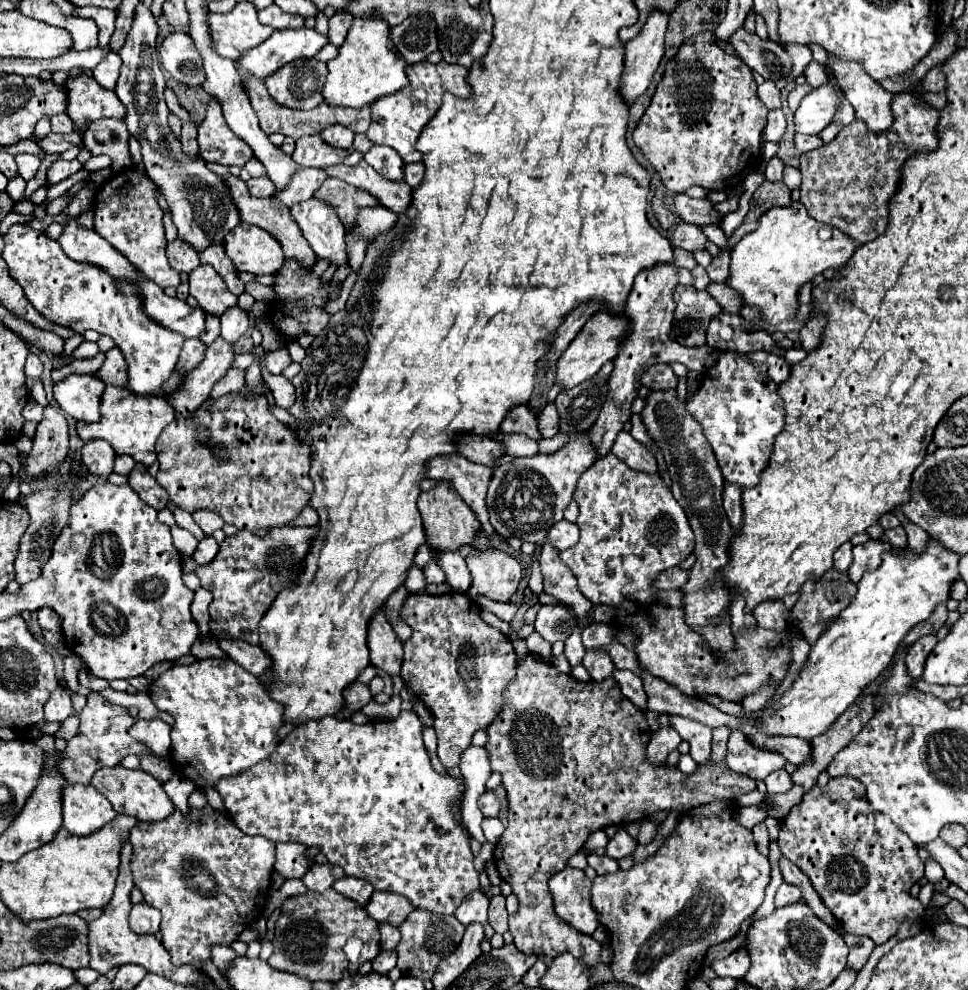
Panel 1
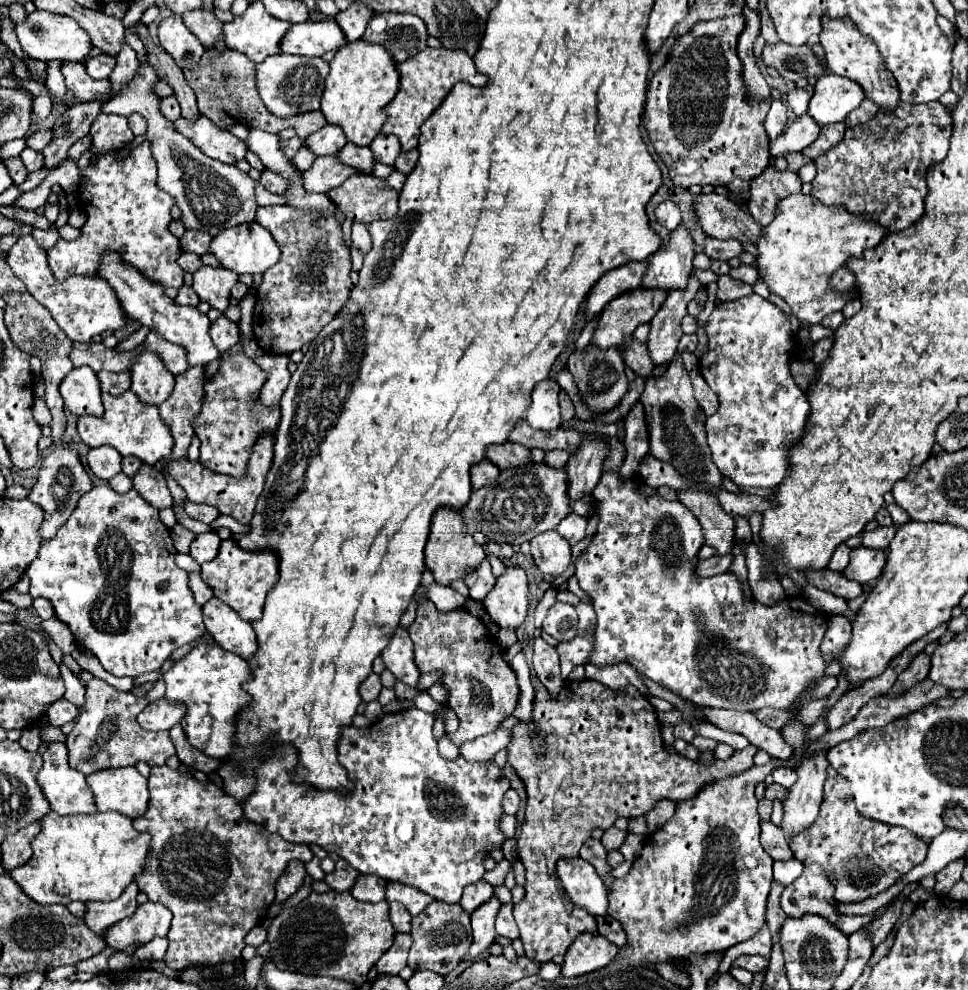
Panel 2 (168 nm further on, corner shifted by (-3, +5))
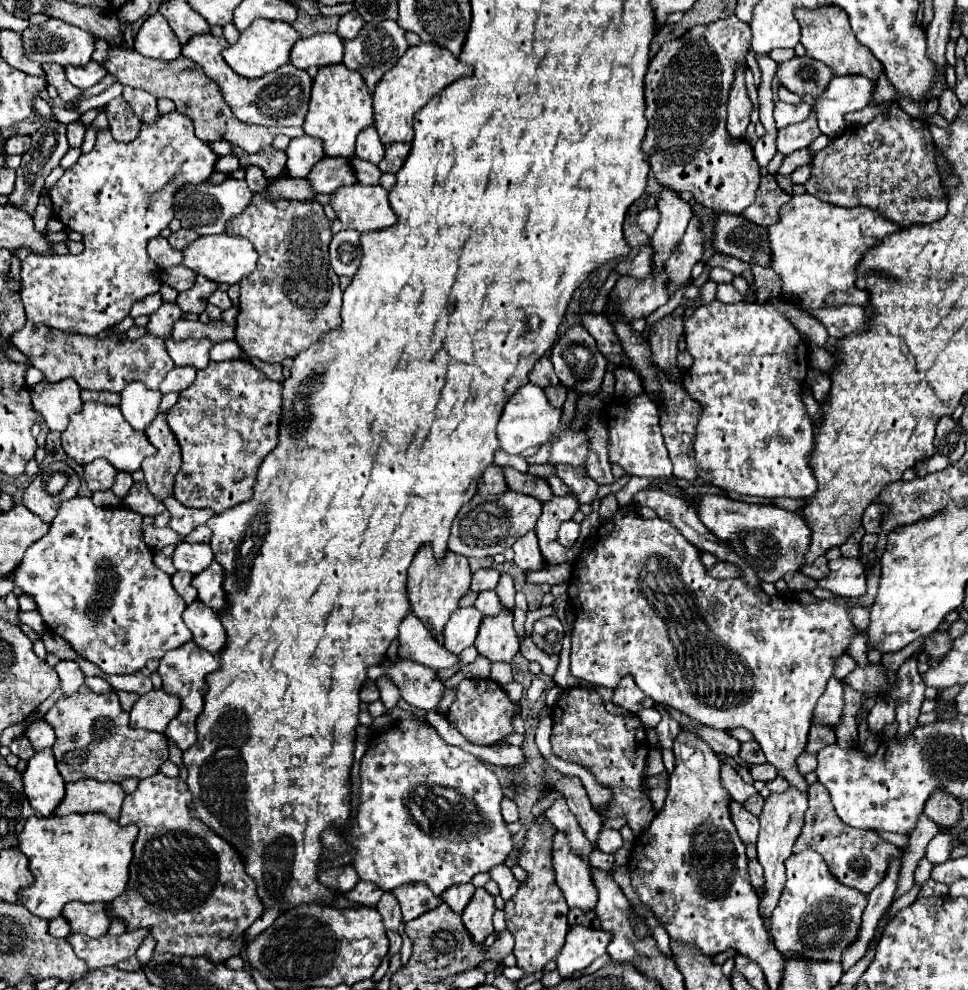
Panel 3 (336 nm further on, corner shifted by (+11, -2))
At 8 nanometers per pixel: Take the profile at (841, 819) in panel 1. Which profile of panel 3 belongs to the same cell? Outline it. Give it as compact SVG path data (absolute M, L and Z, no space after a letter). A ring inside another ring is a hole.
M816 782L808 788L808 800L810 800L810 808L806 810L804 828L792 848L792 854L804 852L806 848L818 852L826 862L826 866L830 868L832 876L840 884L846 884L848 888L854 888L862 894L868 894L872 888L876 888L882 882L890 866L890 860L898 858L900 848L886 842L878 832L862 832L858 828L850 828L842 824L842 820L838 820L838 814L834 812L834 806L830 804L830 794L826 792L826 788L822 788L822 784Z

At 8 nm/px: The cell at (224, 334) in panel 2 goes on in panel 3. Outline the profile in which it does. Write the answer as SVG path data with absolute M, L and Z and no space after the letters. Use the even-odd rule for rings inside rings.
M192 338L182 342L166 340L166 346L176 366L194 366L196 370L200 370L200 368L206 368L206 364L210 362L210 350L214 344L210 344L210 340L206 338L202 340Z

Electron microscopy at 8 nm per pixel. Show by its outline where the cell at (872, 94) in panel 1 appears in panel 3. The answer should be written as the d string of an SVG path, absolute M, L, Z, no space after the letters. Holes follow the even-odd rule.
M822 8L822 10L796 10L796 20L802 26L802 44L810 58L816 58L832 68L836 76L866 76L872 82L878 82L882 74L882 64L874 58L874 54L858 44L852 28L848 24L848 16L840 8Z

